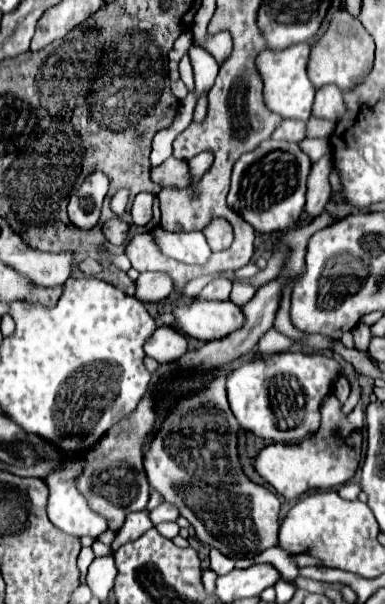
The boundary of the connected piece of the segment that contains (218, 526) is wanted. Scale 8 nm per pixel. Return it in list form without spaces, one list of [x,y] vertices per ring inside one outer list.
[[[217,376],[205,390],[177,402],[165,422],[161,424],[157,436],[149,444],[145,452],[145,472],[153,490],[157,490],[167,502],[175,504],[181,510],[193,528],[197,538],[203,544],[217,548],[227,558],[255,558],[263,550],[277,546],[279,538],[279,498],[265,486],[255,484],[247,478],[239,464],[239,422],[233,416],[227,392],[225,392],[225,376]]]

